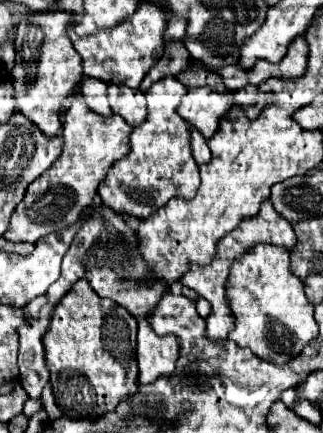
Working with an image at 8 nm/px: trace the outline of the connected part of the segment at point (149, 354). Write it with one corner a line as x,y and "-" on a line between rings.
146,320
138,322
138,346
136,346
136,360
138,360
138,380
140,384
156,382
160,376
170,376
176,370
176,362
180,358
180,342
178,338
166,334
158,336
148,326

